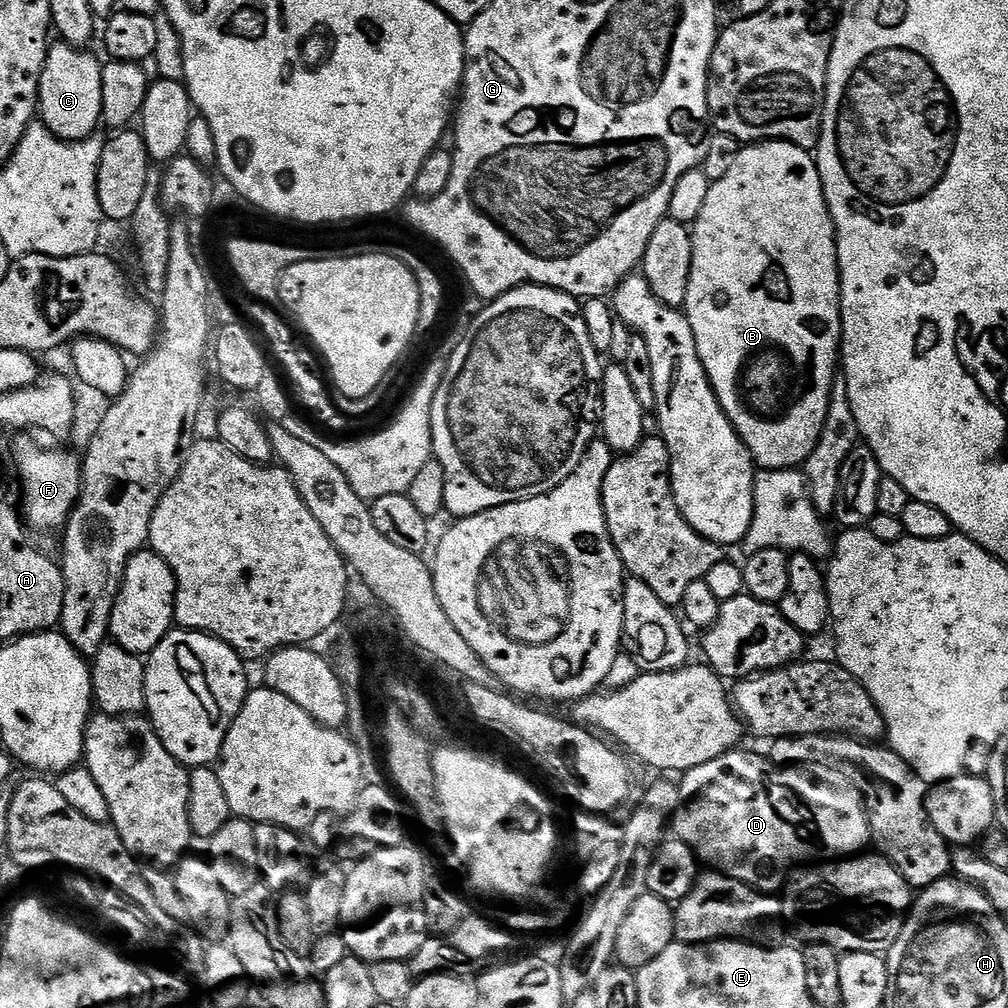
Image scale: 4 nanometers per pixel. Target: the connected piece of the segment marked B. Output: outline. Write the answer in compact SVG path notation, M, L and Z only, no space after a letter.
M765 140L752 142L744 148L732 160L732 165L712 180L710 190L706 194L706 206L702 206L702 214L690 225L692 233L692 273L690 274L690 286L686 290L686 302L683 313L688 317L690 326L694 330L694 342L698 346L698 358L702 358L702 366L706 370L706 378L710 378L710 386L722 406L722 410L730 418L736 433L742 438L742 442L748 448L752 456L752 462L760 470L782 470L783 468L799 469L804 461L810 458L814 446L818 446L818 438L823 432L823 424L826 422L828 403L831 402L832 381L838 375L838 353L840 350L840 263L836 261L836 225L832 222L832 215L828 213L828 203L824 197L824 187L820 181L820 167L816 164L813 153L807 148L799 148L785 140Z

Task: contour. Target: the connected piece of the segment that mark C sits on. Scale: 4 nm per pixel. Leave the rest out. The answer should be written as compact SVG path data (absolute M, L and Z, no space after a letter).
M63 42L53 43L49 47L40 79L38 116L59 140L79 142L101 127L102 60L90 53Z

